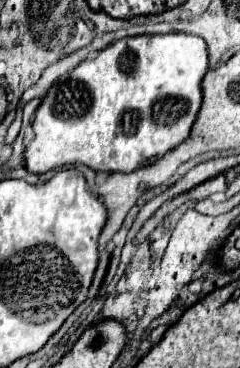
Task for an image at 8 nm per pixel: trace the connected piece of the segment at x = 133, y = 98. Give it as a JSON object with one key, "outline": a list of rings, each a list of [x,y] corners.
{"outline":[[[143,34],[117,40],[105,50],[83,60],[65,80],[59,80],[43,98],[35,112],[35,140],[25,148],[25,166],[33,174],[43,174],[67,164],[85,164],[91,170],[133,172],[163,158],[183,144],[203,102],[203,78],[209,72],[209,52],[199,36]]]}

